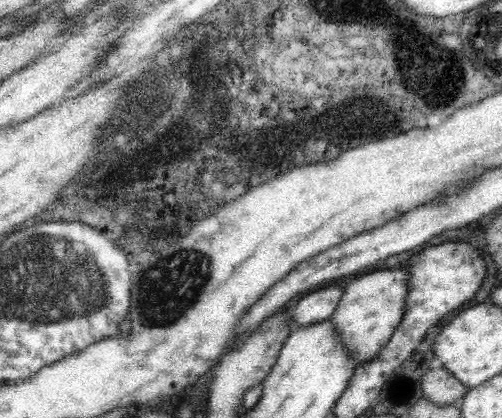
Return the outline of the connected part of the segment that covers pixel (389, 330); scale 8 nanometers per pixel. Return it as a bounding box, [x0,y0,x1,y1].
[331,268,407,367]

